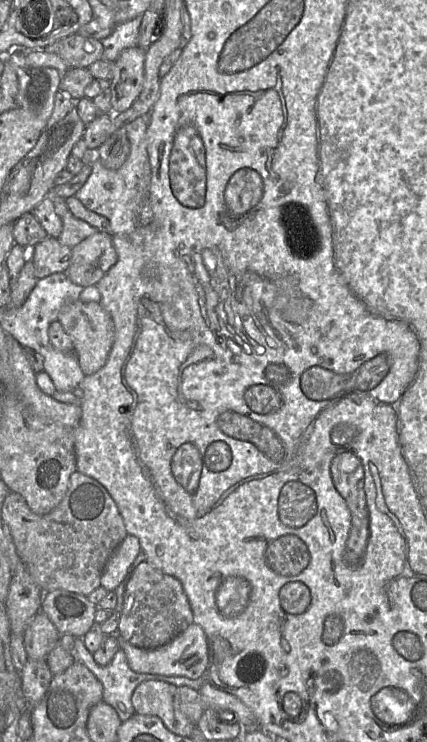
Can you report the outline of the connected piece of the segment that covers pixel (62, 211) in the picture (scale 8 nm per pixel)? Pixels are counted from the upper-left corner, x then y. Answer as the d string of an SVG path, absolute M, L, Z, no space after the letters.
M54 198L54 208L63 224L62 232L57 238L61 244L73 248L98 231L86 221L75 217L64 198Z

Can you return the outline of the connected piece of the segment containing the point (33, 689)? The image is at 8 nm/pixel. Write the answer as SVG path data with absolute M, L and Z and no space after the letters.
M27 659L20 677L22 693L29 706L34 706L42 700L53 676L46 660Z

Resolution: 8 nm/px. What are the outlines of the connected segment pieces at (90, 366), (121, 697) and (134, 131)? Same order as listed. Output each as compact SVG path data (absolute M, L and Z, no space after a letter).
M78 299L62 306L58 320L72 340L74 353L84 375L92 375L101 369L108 359L115 337L115 327L110 314L98 302L83 302Z
M75 638L71 655L75 661L78 661L85 665L101 682L103 686L102 701L109 704L116 710L122 722L129 719L132 715L135 714L135 710L131 702L131 697L135 688L144 681L159 680L173 684L176 687L188 686L195 689L196 691L199 691L201 687L198 680L196 679L190 679L182 676L164 676L156 674L136 673L130 669L126 655L122 649L119 649L117 652L115 652L115 655L109 664L105 666L98 665L95 662L93 655L85 647L84 640L82 638Z
M138 117L124 126L130 142L130 153L117 170L106 168L100 160L91 163L91 174L85 184L74 195L89 210L106 217L113 234L125 234L138 222L142 196L149 183L150 164L147 153L147 117Z

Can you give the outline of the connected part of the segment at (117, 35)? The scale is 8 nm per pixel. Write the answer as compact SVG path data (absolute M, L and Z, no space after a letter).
M138 16L120 23L108 37L102 39L103 54L101 60L114 62L124 49L138 46L141 22L142 16Z

